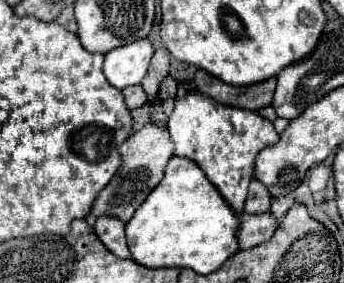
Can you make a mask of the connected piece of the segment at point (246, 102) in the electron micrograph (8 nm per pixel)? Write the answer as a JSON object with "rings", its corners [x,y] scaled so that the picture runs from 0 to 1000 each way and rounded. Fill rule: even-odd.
{"rings":[[[584,244],[567,258],[567,300],[584,307],[584,322],[596,336],[631,350],[637,364],[706,378],[706,385],[730,385],[730,392],[753,392],[759,378],[770,378],[794,357],[799,293],[805,293],[805,272],[788,272],[782,286],[759,286],[741,300],[677,307],[677,300],[660,300],[648,286],[602,265]]]}

